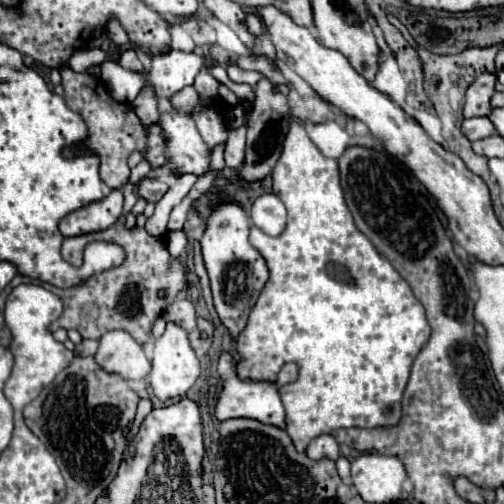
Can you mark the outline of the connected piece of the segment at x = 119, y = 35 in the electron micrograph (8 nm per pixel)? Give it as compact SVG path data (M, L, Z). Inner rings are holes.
M112 17L112 19L106 23L106 31L108 31L110 41L114 41L118 47L124 47L124 45L128 43L128 35L126 35L126 31L124 31L124 27L120 25L118 19Z

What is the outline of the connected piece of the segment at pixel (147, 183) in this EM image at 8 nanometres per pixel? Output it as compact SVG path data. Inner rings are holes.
M144 179L138 185L138 195L152 203L158 203L166 195L166 191L168 191L168 185L158 179Z

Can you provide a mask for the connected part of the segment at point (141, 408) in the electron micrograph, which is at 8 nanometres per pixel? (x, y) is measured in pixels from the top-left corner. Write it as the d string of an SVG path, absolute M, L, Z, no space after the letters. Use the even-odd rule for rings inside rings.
M142 399L140 403L138 403L138 413L136 413L136 421L134 421L134 427L130 429L130 435L128 435L128 441L134 437L134 433L138 431L138 425L142 423L142 419L148 415L152 411L152 401L150 399Z

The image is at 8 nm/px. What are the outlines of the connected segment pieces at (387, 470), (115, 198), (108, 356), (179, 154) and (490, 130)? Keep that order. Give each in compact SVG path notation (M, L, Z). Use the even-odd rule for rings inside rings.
M364 453L352 463L352 481L368 503L396 503L402 493L406 471L398 457Z
M114 189L108 197L102 201L90 203L70 215L66 215L60 221L60 233L64 237L76 237L76 235L86 235L86 233L96 233L104 231L110 225L114 225L120 215L122 215L122 191Z
M122 329L104 333L94 357L104 369L120 373L124 379L144 379L150 373L150 361L142 345Z
M172 111L160 115L160 127L168 141L168 167L172 173L204 175L210 171L212 151L190 115Z
M472 117L472 119L464 119L462 133L470 141L478 141L478 139L484 139L484 137L494 135L496 133L496 127L492 125L492 121L488 117Z

